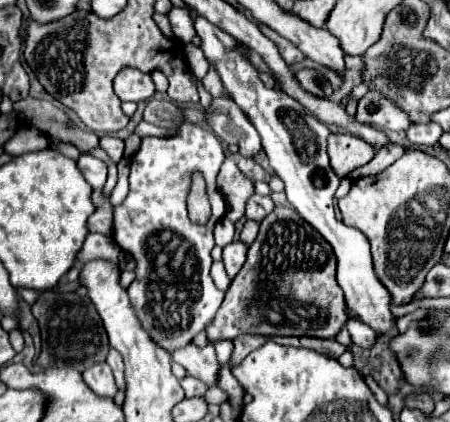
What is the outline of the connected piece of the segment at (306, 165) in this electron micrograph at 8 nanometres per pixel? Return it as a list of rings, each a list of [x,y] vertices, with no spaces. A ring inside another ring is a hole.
[[[194,16],[194,28],[196,34],[202,38],[200,48],[204,50],[208,62],[214,64],[220,72],[224,88],[230,92],[232,100],[240,106],[240,110],[252,120],[252,124],[260,132],[264,152],[270,160],[272,170],[284,182],[288,202],[334,248],[334,254],[338,258],[338,284],[344,290],[348,308],[376,334],[388,334],[396,326],[396,318],[390,312],[392,298],[374,274],[370,244],[362,232],[356,232],[356,228],[348,228],[340,220],[336,220],[334,192],[340,184],[340,178],[332,172],[326,154],[326,140],[330,134],[328,128],[320,124],[312,114],[304,112],[304,108],[300,108],[300,104],[296,104],[296,100],[292,100],[282,90],[276,92],[274,88],[266,88],[258,78],[256,68],[236,52],[238,44],[236,40],[232,40],[232,36],[220,32],[220,28],[208,24],[208,20],[200,16]]]

